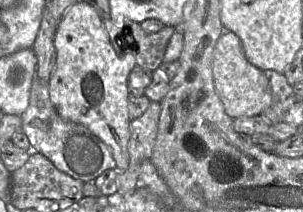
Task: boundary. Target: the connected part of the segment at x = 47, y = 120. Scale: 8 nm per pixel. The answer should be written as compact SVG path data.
M36 74L30 89L29 105L20 116L22 119L22 130L29 139L32 151L44 155L58 170L69 176L83 182L94 181L104 171L116 168L116 161L105 143L92 134L86 127L67 121L57 113L49 97L49 83L39 79Z

